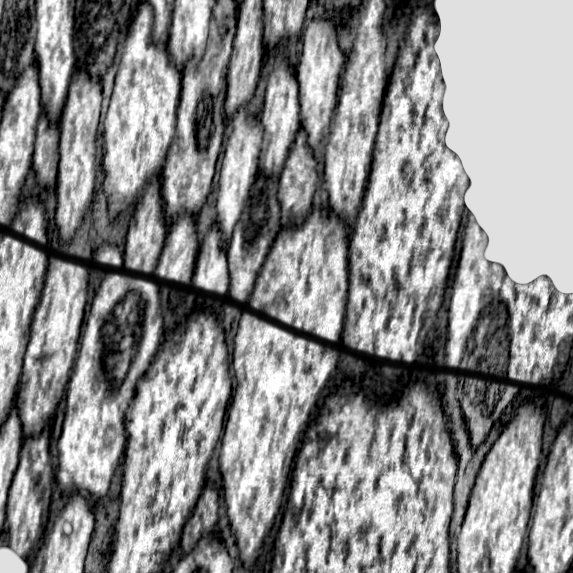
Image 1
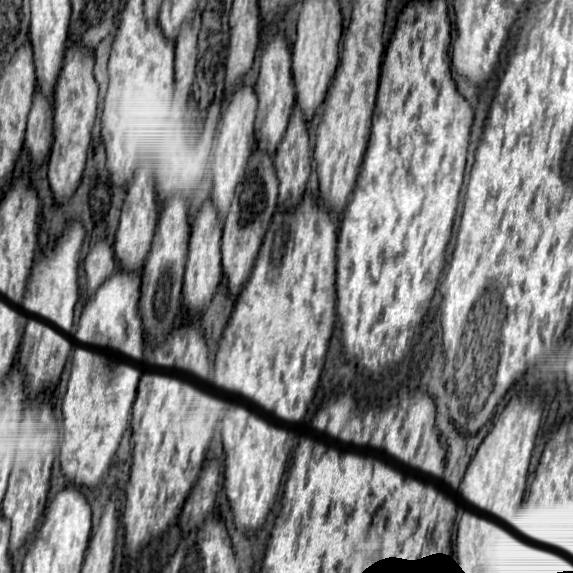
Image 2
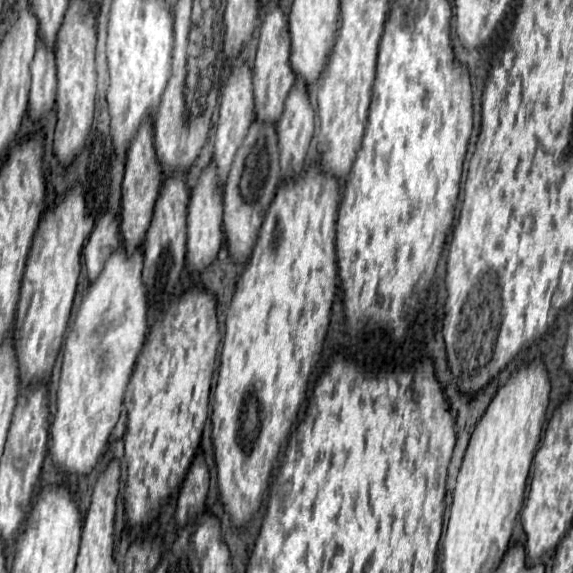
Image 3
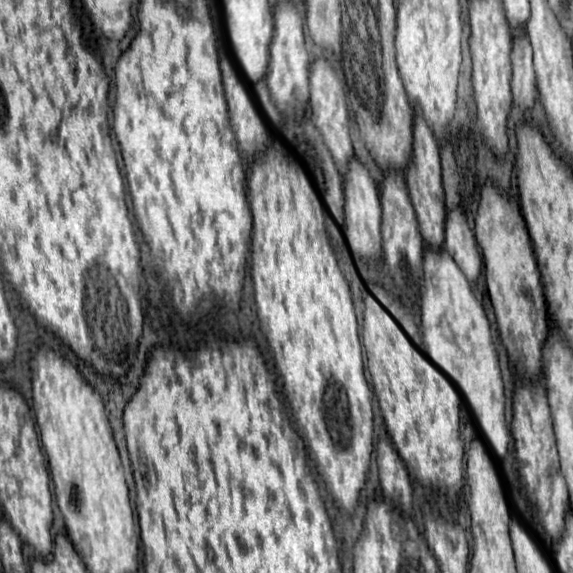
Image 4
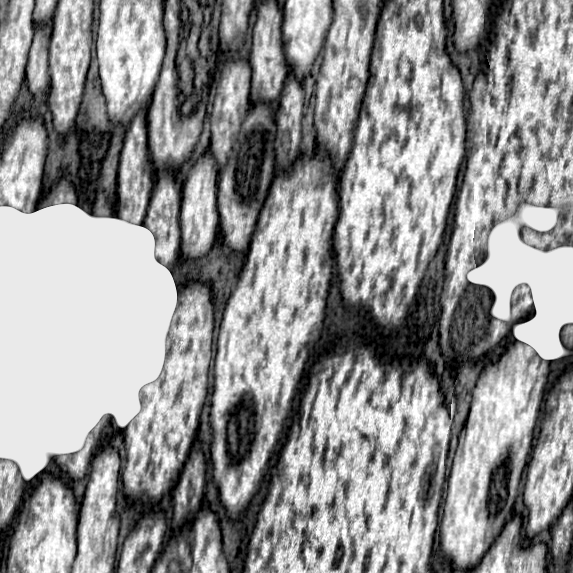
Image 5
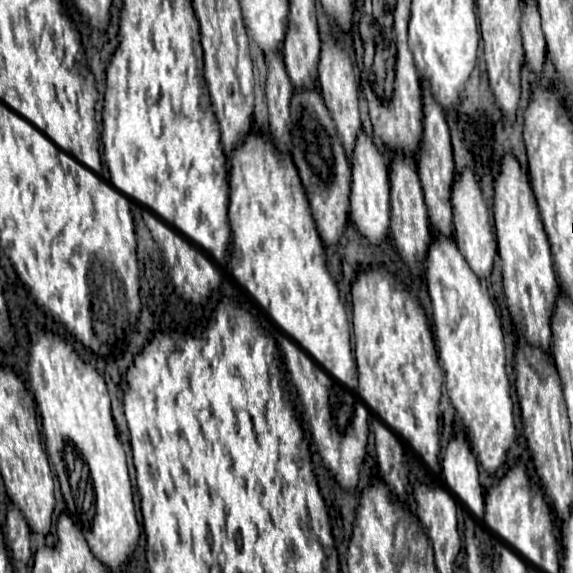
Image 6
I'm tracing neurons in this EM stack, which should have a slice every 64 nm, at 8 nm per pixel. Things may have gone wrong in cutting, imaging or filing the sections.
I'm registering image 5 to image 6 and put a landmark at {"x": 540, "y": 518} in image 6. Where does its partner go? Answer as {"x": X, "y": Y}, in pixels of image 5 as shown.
{"x": 22, "y": 519}

